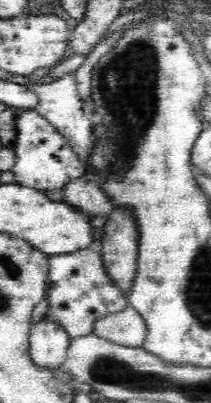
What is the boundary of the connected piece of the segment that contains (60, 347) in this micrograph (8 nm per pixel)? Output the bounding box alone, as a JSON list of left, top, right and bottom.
[30,317,71,370]

